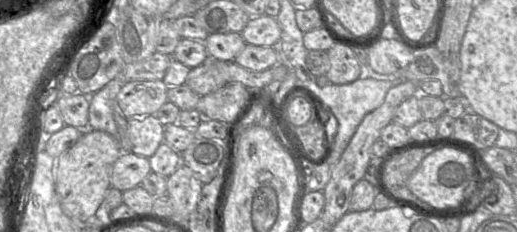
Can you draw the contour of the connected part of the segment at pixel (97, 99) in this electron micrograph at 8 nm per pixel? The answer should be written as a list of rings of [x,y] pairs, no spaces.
[[[117,79],[89,97],[89,128],[103,131],[117,140],[117,126],[113,117],[114,99],[119,92],[119,85],[126,82]]]

